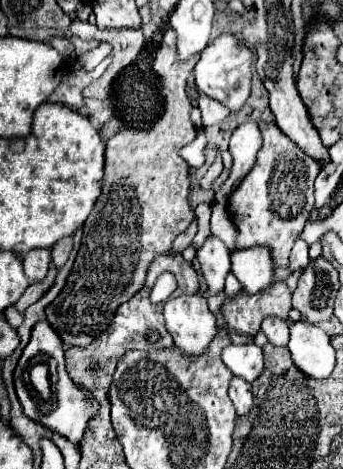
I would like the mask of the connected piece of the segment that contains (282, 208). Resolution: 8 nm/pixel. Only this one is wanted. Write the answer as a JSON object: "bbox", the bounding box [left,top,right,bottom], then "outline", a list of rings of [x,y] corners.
{"bbox":[229,122,321,266],"outline":[[[259,122],[263,144],[251,172],[229,196],[229,216],[239,228],[237,250],[249,246],[271,246],[277,266],[289,266],[293,242],[309,222],[313,200],[313,180],[321,170],[321,160],[307,156],[277,124]]]}

